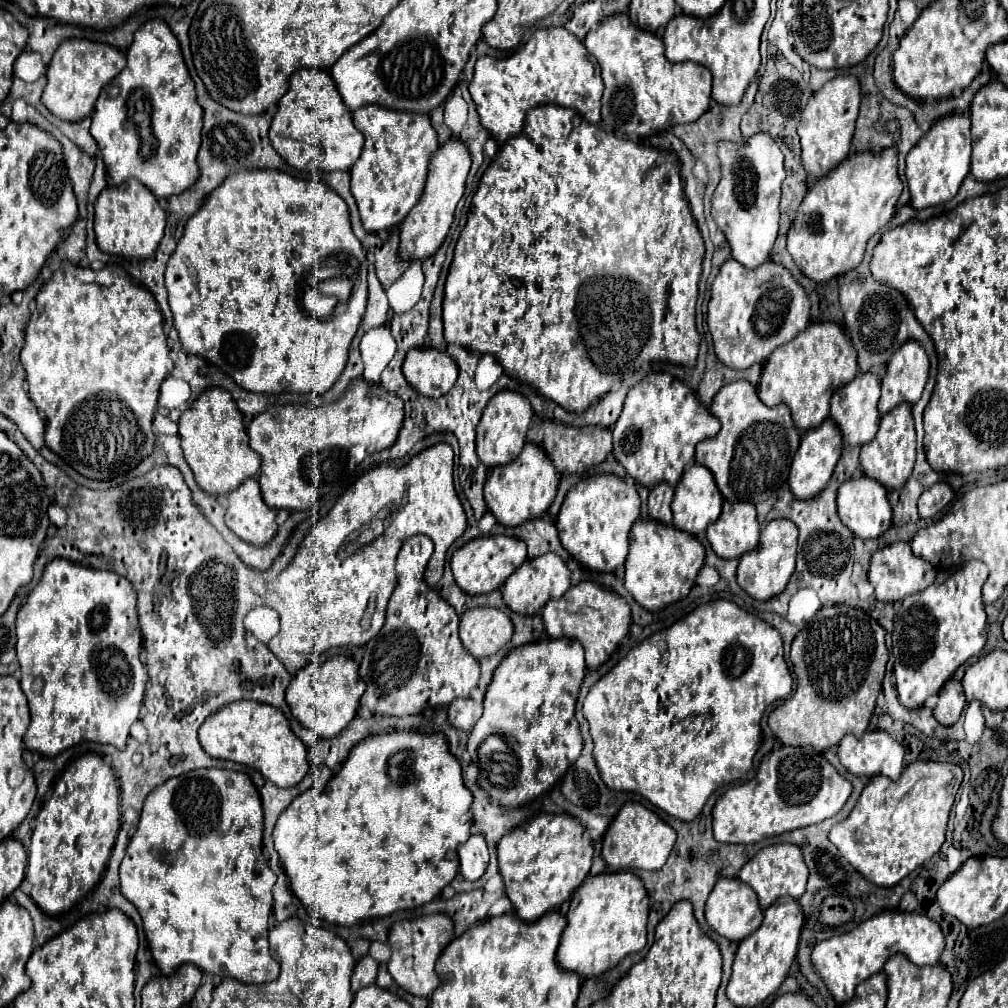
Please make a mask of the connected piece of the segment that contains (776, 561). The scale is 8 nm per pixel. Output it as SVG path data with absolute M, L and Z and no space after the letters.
M788 519L770 521L760 531L758 547L740 557L740 565L738 565L738 573L736 573L738 585L758 601L768 601L768 599L780 595L786 589L790 575L794 573L796 551L798 551L798 529L796 529L796 525Z

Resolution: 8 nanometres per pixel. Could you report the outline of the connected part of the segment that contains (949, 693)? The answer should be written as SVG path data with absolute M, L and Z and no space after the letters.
M950 679L938 691L938 705L934 707L934 717L942 725L954 725L966 707L966 697L962 691L962 683Z

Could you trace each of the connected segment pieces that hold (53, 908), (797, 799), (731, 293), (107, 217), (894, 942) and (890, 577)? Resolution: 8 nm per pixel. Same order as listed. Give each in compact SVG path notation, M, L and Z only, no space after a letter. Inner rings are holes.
M87 752L73 761L72 765L65 768L56 778L48 801L42 805L36 817L36 827L28 849L26 879L30 883L30 897L46 915L58 915L62 911L68 911L76 901L86 897L86 893L96 887L106 869L118 829L120 829L120 791L116 775L99 754Z
M782 745L770 751L762 759L756 775L748 783L732 787L716 801L716 807L712 811L714 837L720 843L756 843L766 837L774 837L792 829L808 827L828 817L834 817L844 807L850 793L852 793L852 785L820 753L816 753L810 747L784 747Z
M728 259L720 267L720 273L716 275L710 291L712 297L708 303L708 327L714 339L718 359L732 369L746 369L754 363L766 363L776 347L792 341L810 325L810 301L804 289L796 283L786 267L774 261L766 261L756 269L746 269L738 261Z
M128 179L120 187L106 187L94 207L94 233L100 251L120 255L124 259L148 259L156 253L158 243L164 237L166 213L158 199L144 185L140 185L140 181Z
M882 911L870 917L852 931L820 941L812 949L812 969L826 983L832 999L838 1005L848 1003L854 997L854 989L864 979L882 971L888 957L902 953L916 965L938 965L944 951L944 933L936 921L920 913L908 911Z
M898 541L898 543L886 545L884 549L880 549L872 555L870 569L868 569L868 579L874 587L876 599L894 603L894 601L902 601L904 597L920 593L926 587L930 587L936 579L936 569L932 565L928 565L928 561L924 561L922 557L914 555L912 549L910 549L910 543Z

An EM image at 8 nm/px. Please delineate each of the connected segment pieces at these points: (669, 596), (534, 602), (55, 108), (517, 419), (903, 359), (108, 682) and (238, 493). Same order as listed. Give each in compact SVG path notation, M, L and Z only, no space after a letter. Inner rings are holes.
M638 519L632 527L624 585L638 605L648 611L662 611L690 593L702 565L704 547L694 535L684 533L674 525L664 525L656 519Z
M546 553L544 557L536 557L532 561L524 561L524 565L508 577L502 585L504 603L516 613L540 613L550 599L562 597L570 587L570 571L564 561L556 553Z
M88 39L62 41L46 71L48 83L42 93L42 103L54 117L62 121L82 121L92 115L98 95L110 87L112 79L124 69L124 65L126 55L116 47Z
M510 389L498 391L488 401L488 405L482 413L482 419L478 423L478 429L476 429L476 449L478 449L480 461L488 467L508 465L508 461L512 461L524 447L530 421L532 421L532 405L526 397L522 397L520 393L510 391Z
M906 341L888 361L878 411L884 415L900 403L916 403L928 379L928 355L916 341Z
M52 559L46 565L40 583L20 607L16 617L16 639L22 671L20 685L30 705L30 725L24 735L24 747L46 757L56 757L80 741L108 743L122 751L130 737L132 723L140 717L148 677L146 667L140 661L142 631L134 585L112 571L84 567L68 559ZM36 679L44 681L42 691L32 691Z
M246 479L238 489L228 495L226 525L242 541L250 545L266 545L278 533L278 511L268 507L260 495L256 479Z

